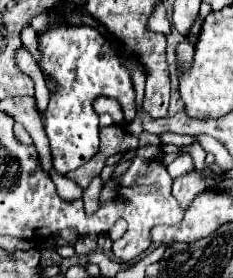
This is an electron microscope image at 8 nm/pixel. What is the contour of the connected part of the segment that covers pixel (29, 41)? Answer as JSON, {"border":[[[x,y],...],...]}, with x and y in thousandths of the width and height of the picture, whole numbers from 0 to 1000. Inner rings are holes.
{"border":[[[137,97],[103,101],[90,115],[90,144],[163,230],[180,212],[180,191],[167,180],[155,112]]]}

